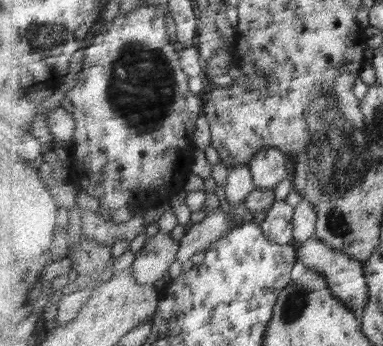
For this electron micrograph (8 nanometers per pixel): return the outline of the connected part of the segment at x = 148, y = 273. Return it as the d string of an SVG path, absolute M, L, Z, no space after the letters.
M158 231L147 238L144 246L135 254L131 265L137 283L142 286L153 286L167 275L171 264L176 261L180 241L175 240L170 232Z

